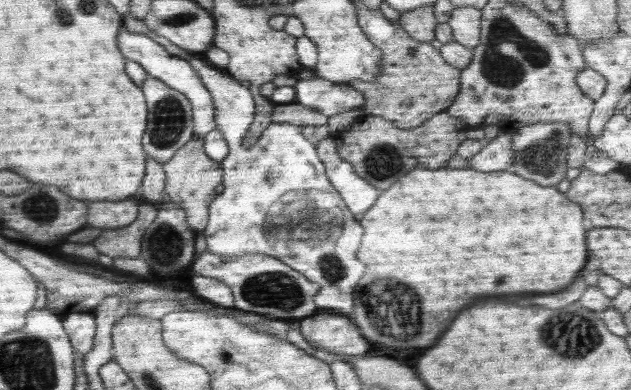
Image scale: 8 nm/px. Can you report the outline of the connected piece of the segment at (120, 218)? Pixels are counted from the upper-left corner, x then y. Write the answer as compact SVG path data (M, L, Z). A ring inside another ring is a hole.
M134 200L120 202L92 202L88 210L86 227L100 229L117 229L128 226L138 214Z

